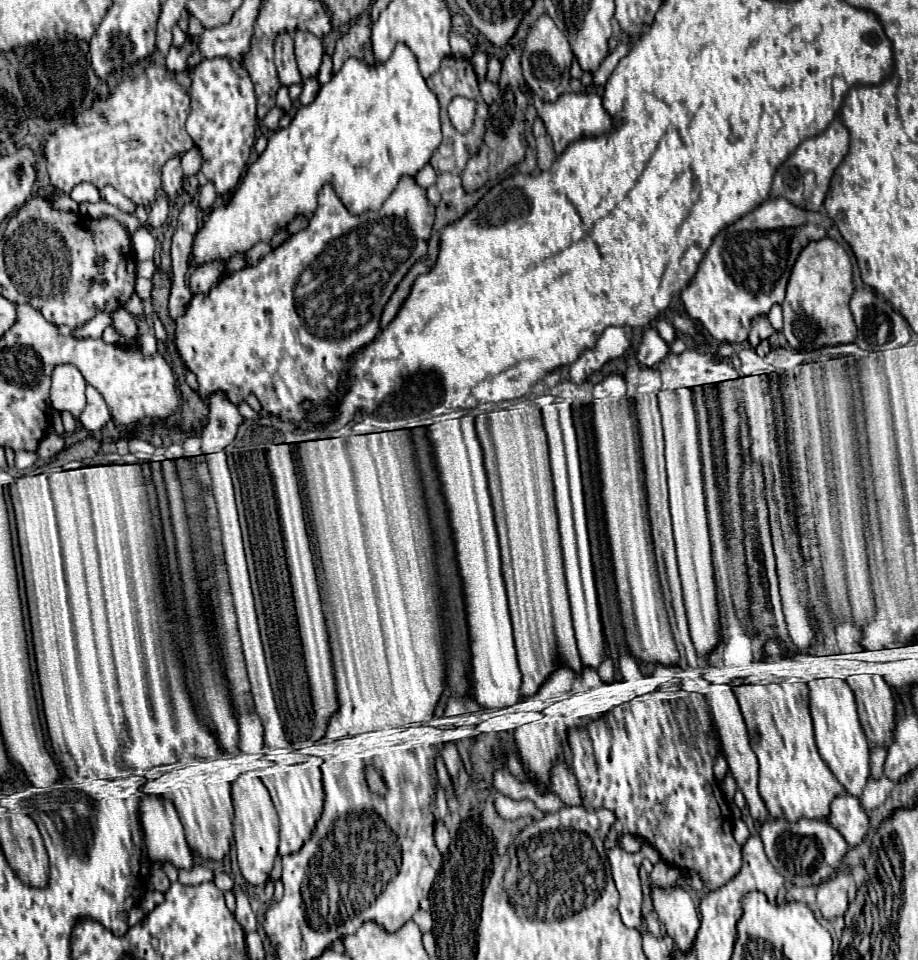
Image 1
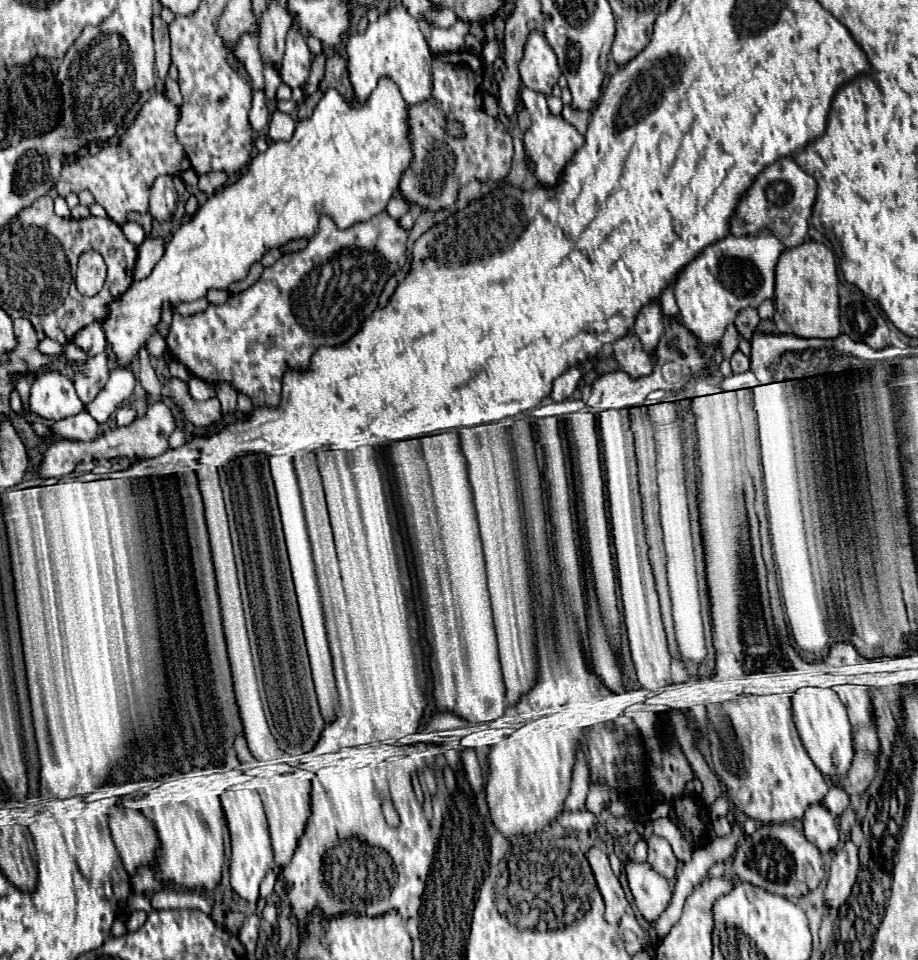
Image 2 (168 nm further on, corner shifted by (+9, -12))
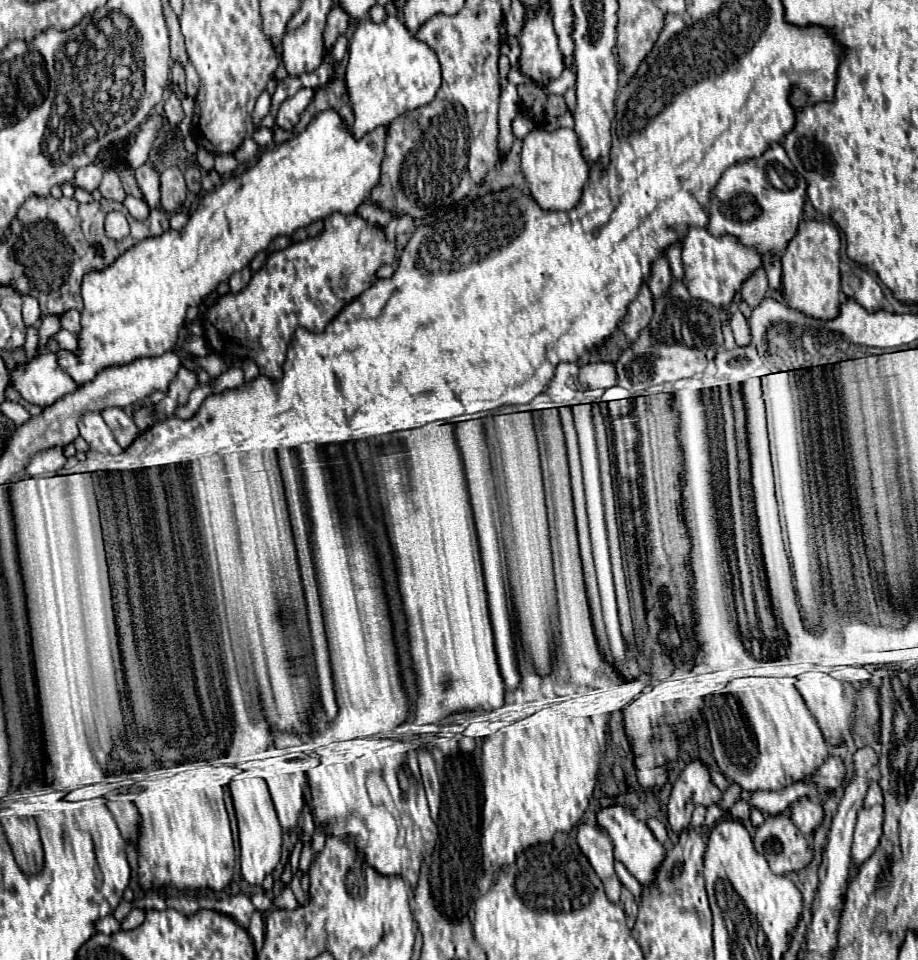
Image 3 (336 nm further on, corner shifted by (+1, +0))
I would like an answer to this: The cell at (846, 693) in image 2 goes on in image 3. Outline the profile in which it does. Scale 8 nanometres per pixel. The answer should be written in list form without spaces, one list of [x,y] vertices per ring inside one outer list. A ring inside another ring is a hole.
[[[845,667],[845,669],[839,669],[839,671],[831,673],[831,675],[835,675],[837,679],[847,679],[853,685],[861,685],[865,679],[871,677],[871,673],[867,673],[863,667]]]

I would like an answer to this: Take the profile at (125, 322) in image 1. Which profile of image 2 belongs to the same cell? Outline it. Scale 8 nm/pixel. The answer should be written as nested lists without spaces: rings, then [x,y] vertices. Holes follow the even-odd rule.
[[[95,321],[91,325],[87,325],[85,329],[81,329],[75,339],[73,339],[75,345],[79,345],[83,351],[87,351],[89,355],[99,355],[103,353],[109,345],[107,345],[107,337],[103,333],[103,323]]]

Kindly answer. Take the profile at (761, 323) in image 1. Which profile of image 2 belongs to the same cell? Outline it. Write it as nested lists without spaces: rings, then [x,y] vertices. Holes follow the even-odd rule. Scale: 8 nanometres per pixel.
[[[745,309],[745,311],[741,311],[741,313],[737,315],[737,319],[735,319],[735,329],[737,329],[739,337],[751,341],[753,333],[757,331],[759,321],[761,321],[761,319],[759,319],[759,315],[757,315],[755,309]]]

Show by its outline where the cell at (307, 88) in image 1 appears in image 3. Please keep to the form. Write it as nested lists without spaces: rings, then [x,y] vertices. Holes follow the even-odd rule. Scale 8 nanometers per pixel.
[[[333,7],[331,13],[329,13],[329,17],[327,17],[327,27],[325,27],[325,33],[323,33],[325,45],[331,47],[337,41],[339,33],[345,33],[347,27],[349,27],[347,13],[343,13],[343,9],[335,9]]]

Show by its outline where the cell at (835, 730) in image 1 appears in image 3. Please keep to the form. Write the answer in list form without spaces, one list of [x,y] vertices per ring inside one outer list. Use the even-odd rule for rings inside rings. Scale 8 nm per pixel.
[[[809,671],[809,673],[801,673],[797,677],[795,683],[797,691],[801,693],[801,697],[805,699],[807,707],[811,709],[811,713],[815,715],[823,737],[831,743],[837,745],[839,741],[843,741],[843,735],[851,735],[851,725],[853,725],[853,709],[855,709],[855,689],[851,683],[847,681],[837,681],[827,673],[819,673],[819,671]]]

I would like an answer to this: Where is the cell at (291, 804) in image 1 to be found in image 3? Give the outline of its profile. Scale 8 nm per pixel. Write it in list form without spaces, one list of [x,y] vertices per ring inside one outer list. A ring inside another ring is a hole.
[[[317,757],[281,761],[279,777],[273,777],[273,781],[269,781],[269,791],[283,829],[297,827],[303,809],[303,787],[307,785],[307,769],[315,767],[317,763]]]

